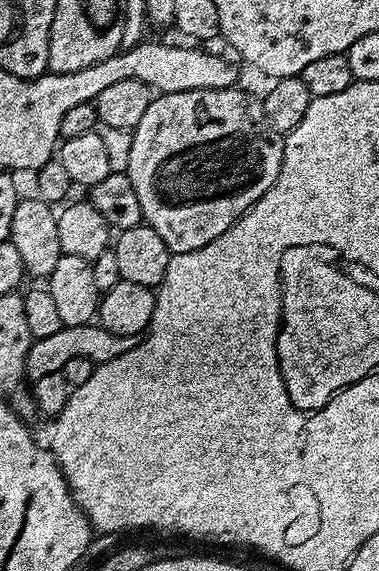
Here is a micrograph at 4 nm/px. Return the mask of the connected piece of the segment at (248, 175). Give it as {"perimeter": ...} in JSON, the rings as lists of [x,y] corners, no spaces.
{"perimeter":[[[238,86],[233,88],[201,88],[187,92],[167,92],[155,95],[154,101],[148,106],[148,111],[144,113],[144,118],[140,118],[140,122],[132,130],[132,135],[129,137],[129,139],[131,138],[130,153],[126,156],[124,171],[130,177],[133,188],[136,189],[136,198],[140,198],[143,221],[149,224],[152,230],[156,230],[156,234],[160,234],[160,238],[164,238],[171,253],[200,250],[204,246],[208,246],[208,242],[220,238],[220,234],[224,234],[224,230],[234,228],[241,221],[242,215],[249,212],[251,206],[278,180],[282,165],[283,137],[272,130],[272,126],[262,109],[261,99],[257,95],[255,97],[249,96],[248,93],[241,92],[240,89],[241,87]]]}

